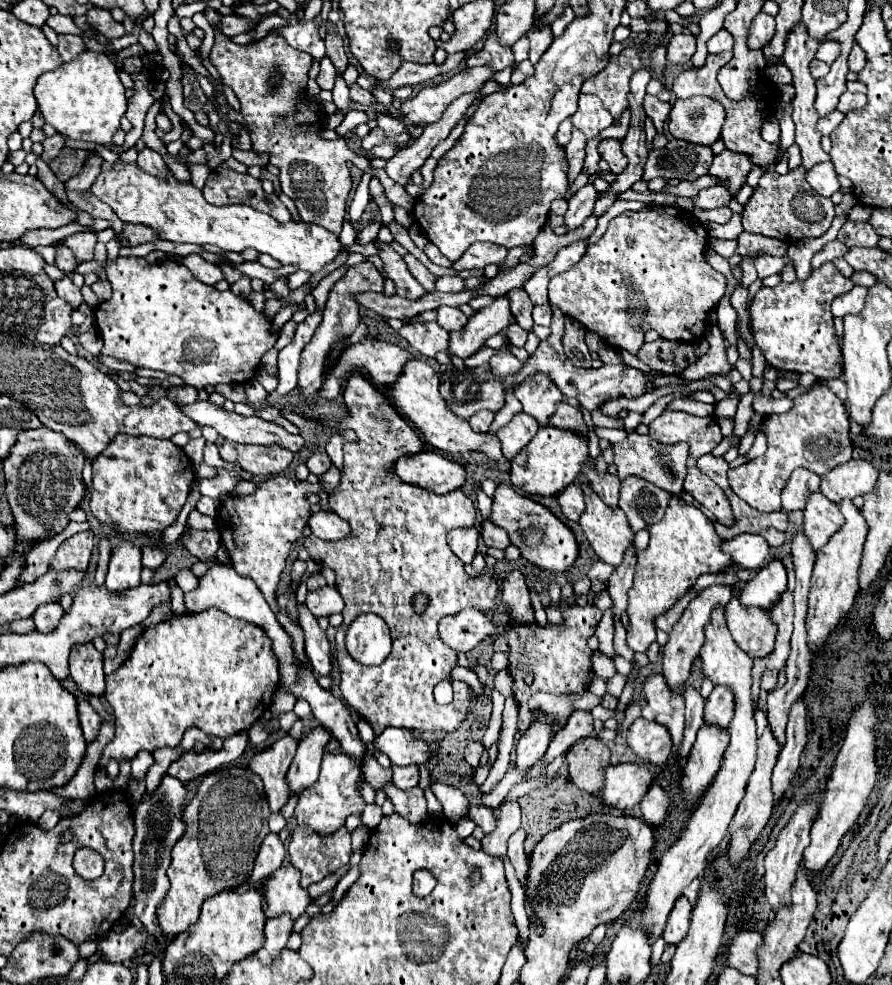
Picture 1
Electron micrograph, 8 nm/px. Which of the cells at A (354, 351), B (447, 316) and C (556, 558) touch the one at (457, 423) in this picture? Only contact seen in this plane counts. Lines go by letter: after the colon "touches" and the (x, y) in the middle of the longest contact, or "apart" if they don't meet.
A: touches (401, 374)
B: apart
C: apart

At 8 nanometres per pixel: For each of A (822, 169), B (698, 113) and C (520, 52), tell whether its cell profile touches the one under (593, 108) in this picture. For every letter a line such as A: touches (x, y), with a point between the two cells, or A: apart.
A: apart
B: apart
C: apart

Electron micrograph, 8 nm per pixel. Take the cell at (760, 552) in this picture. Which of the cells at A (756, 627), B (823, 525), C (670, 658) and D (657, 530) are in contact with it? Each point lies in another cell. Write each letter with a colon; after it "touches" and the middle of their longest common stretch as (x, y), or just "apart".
A: apart
B: apart
C: apart
D: touches (725, 550)

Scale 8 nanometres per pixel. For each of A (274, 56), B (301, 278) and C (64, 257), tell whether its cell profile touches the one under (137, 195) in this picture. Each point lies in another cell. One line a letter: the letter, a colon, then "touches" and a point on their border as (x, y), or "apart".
A: touches (322, 226)
B: touches (305, 270)
C: apart

